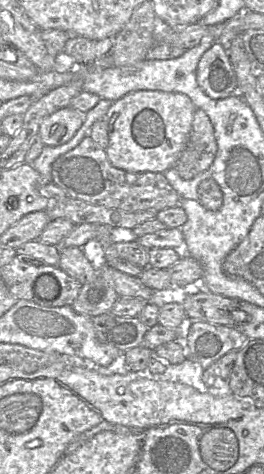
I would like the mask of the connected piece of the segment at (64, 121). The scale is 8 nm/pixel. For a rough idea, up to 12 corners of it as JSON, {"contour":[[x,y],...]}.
{"contour":[[68,106],[44,118],[44,145],[68,142],[84,116]]}

